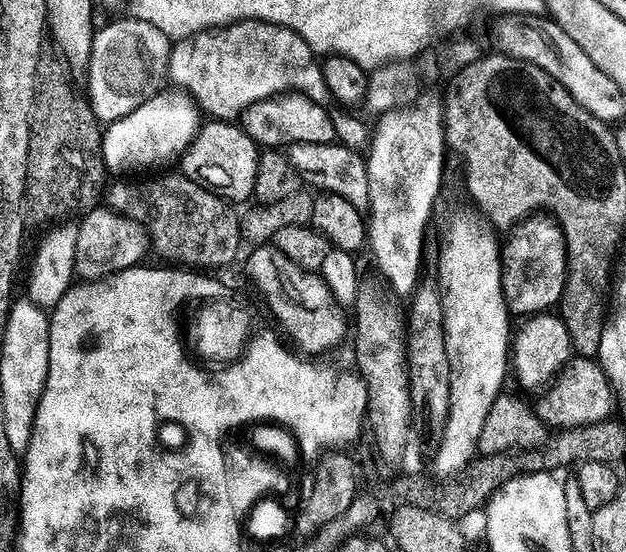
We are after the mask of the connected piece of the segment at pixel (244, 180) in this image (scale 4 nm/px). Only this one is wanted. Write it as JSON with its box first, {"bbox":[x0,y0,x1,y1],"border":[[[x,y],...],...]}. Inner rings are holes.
{"bbox":[179,127,258,205],"border":[[[204,127],[200,128],[197,138],[201,143],[195,139],[179,159],[180,170],[185,178],[195,181],[201,187],[217,183],[214,193],[222,200],[233,205],[248,204],[257,193],[258,145],[249,136],[242,138],[241,135],[229,135],[229,139],[225,139],[225,135],[209,135]],[[237,167],[241,167],[241,171],[237,171]]]}

